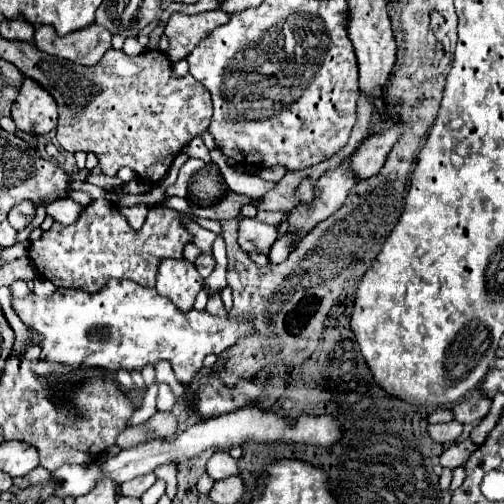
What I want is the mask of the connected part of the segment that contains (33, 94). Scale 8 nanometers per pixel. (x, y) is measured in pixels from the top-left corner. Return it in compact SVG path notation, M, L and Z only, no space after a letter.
M25 78L19 90L19 98L13 104L11 118L17 130L43 136L57 126L59 112L51 94L47 94L47 90L41 90L35 80Z

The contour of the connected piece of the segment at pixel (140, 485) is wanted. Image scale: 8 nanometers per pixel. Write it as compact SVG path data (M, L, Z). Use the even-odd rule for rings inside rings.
M154 473L141 476L141 478L135 478L131 482L125 482L125 484L120 485L121 494L123 496L141 496L156 480Z

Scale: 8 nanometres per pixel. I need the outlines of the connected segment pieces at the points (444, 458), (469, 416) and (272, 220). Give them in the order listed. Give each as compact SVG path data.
M469 438L463 440L463 442L455 442L455 444L451 444L451 446L439 456L439 464L453 470L453 468L457 468L457 466L463 466L475 450L477 450L477 446L475 446Z
M473 394L473 396L465 398L463 402L459 402L453 408L453 414L455 414L455 420L459 420L461 424L473 424L473 422L481 420L489 412L489 408L491 408L489 398Z
M265 210L257 212L257 220L265 222L265 224L273 224L273 226L279 226L283 222L283 218L285 218L283 212L265 212Z

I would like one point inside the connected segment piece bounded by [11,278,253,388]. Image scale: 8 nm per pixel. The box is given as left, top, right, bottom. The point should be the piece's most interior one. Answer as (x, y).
(124, 326)

